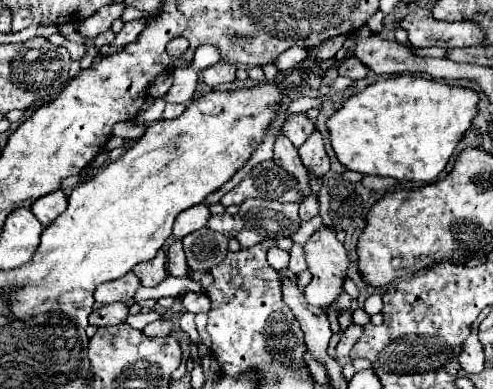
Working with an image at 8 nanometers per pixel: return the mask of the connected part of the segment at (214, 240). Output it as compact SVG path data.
M208 227L194 231L182 239L184 253L190 271L210 271L212 267L220 265L228 253L230 235L216 233Z

